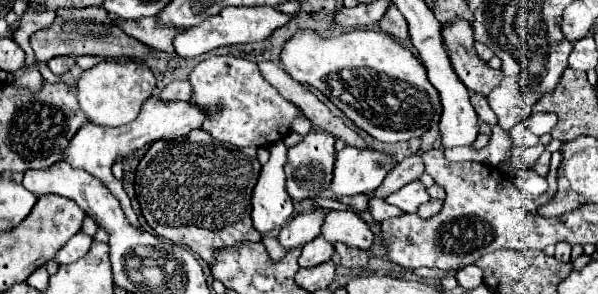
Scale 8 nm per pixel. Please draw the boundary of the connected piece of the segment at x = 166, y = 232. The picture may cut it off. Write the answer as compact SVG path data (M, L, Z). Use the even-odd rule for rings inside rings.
M192 130L184 138L158 140L154 142L136 168L134 192L146 218L148 226L164 240L178 246L186 246L202 260L212 260L214 250L230 248L238 242L258 242L262 236L252 226L250 218L250 196L252 188L260 176L260 162L256 158L256 148L238 148L232 144L222 144L214 140L204 130Z

